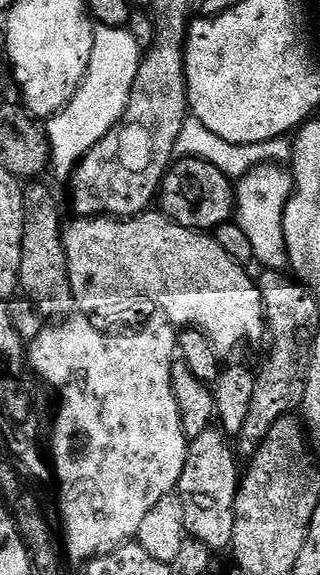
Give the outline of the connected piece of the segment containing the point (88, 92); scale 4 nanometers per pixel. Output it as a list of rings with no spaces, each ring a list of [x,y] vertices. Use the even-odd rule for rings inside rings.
[[[99,26],[93,36],[93,50],[89,52],[89,66],[77,92],[52,118],[46,119],[47,139],[51,145],[50,173],[63,180],[70,179],[71,173],[79,161],[87,155],[115,125],[123,120],[123,113],[129,104],[129,96],[133,92],[133,80],[137,80],[137,68],[141,51],[137,48],[137,40],[122,26]]]

